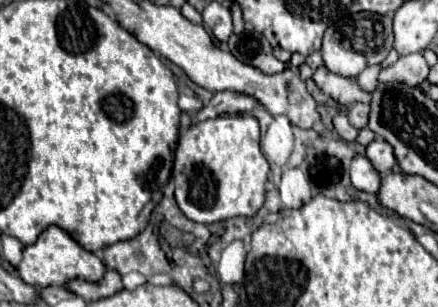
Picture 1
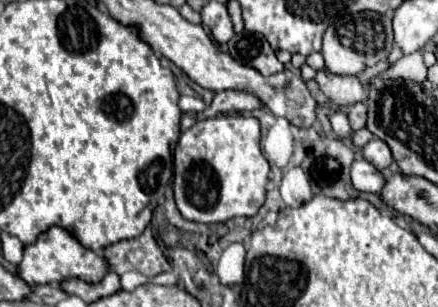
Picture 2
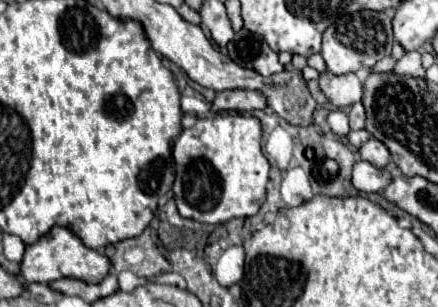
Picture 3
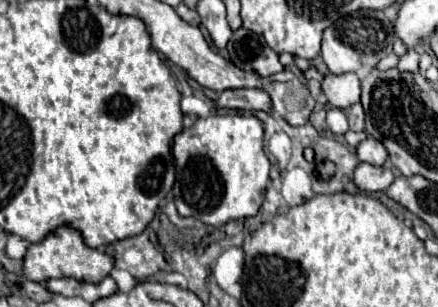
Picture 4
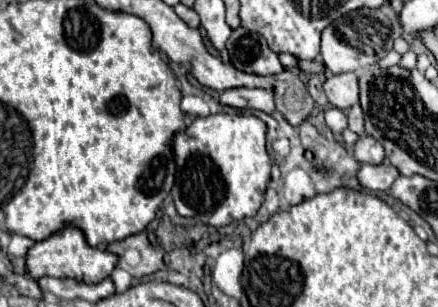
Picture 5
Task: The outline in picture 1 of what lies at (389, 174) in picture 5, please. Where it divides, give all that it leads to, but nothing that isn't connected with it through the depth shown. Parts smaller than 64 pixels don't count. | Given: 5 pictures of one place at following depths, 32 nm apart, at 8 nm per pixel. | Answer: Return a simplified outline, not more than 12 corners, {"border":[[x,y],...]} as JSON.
{"border":[[366,156],[352,160],[352,186],[378,192],[382,178]]}

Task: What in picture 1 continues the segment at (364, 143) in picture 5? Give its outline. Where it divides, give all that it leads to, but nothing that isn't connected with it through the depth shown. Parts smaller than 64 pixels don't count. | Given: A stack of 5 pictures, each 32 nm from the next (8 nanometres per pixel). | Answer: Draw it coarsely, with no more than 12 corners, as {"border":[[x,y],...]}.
{"border":[[380,138],[366,146],[366,158],[380,174],[396,164],[392,146]]}

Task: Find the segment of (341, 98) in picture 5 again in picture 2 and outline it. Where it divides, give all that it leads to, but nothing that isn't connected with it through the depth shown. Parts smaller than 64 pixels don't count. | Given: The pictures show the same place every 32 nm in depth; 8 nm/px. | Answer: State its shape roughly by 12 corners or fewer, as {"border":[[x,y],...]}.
{"border":[[328,70],[316,76],[320,90],[336,104],[366,100],[358,76]]}

